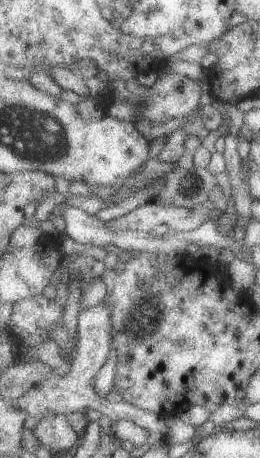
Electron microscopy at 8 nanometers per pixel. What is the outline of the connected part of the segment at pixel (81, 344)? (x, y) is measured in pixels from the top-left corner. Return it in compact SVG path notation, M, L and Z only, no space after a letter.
M102 300L98 305L90 309L84 309L80 313L78 321L78 340L77 358L72 363L72 369L68 374L61 377L55 373L47 380L39 381L25 393L19 400L18 407L32 411L35 420L46 416L72 415L77 411L96 409L100 413L107 415L114 424L122 420L132 420L149 429L151 432L158 431L170 435L170 420L161 414L142 409L137 405L123 399L119 402L103 398L98 395L94 389L94 379L96 375L102 371L102 367L108 363L110 359L110 350L114 345L114 337L112 337L112 309L107 307L106 301Z

